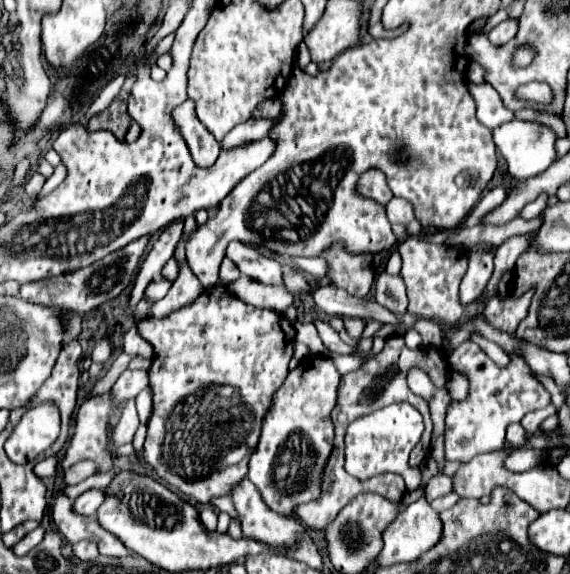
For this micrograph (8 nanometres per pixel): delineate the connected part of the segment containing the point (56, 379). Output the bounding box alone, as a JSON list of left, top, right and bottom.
[34,341,82,459]

